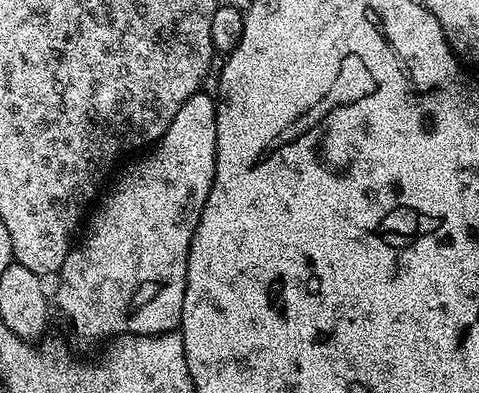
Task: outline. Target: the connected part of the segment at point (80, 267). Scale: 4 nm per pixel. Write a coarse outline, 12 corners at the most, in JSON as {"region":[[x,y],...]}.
{"region":[[190,95],[91,210],[54,305],[80,337],[180,328],[210,195]]}

